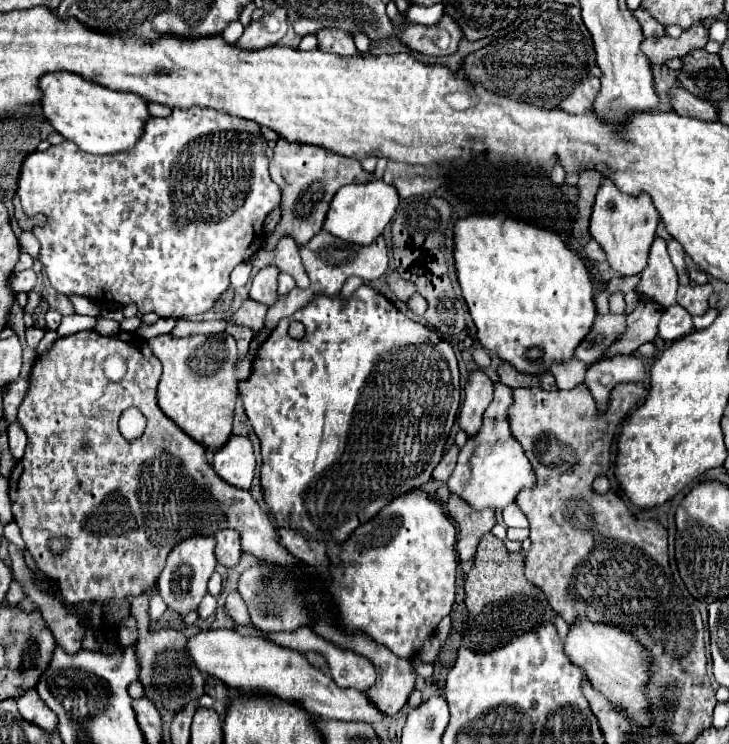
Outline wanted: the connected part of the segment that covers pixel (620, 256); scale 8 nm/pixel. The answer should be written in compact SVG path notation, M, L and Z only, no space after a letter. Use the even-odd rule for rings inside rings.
M604 180L594 202L594 212L590 218L590 236L602 246L606 252L606 260L612 270L620 272L622 276L640 274L648 264L648 250L652 240L656 238L658 214L646 194L640 198L632 198L616 190L610 180Z

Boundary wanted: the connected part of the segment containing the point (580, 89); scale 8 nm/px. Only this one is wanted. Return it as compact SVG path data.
M588 76L584 82L580 82L572 90L572 94L568 98L564 98L560 102L560 108L564 108L570 114L584 114L584 112L592 110L598 88L600 88L600 80L596 76Z

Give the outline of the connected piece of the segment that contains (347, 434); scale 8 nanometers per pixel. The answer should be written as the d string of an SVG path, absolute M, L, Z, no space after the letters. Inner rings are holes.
M360 286L348 298L342 298L340 294L334 294L332 298L316 296L312 302L308 302L304 308L294 312L292 316L280 320L280 324L272 330L272 334L260 344L252 364L252 376L246 382L240 382L238 386L248 420L256 436L260 438L260 446L262 446L262 494L278 520L284 520L288 516L292 522L290 526L304 532L306 538L310 540L344 542L348 534L356 530L356 526L374 518L396 496L402 496L418 488L420 484L426 484L432 478L432 470L436 468L436 464L440 462L444 454L444 444L448 440L448 434L452 430L456 410L460 404L460 376L458 376L456 354L450 344L440 346L440 342L442 340L438 338L436 332L430 332L430 328L426 328L424 324L406 318L402 312L396 310L396 306L390 300L386 300L382 294L378 294L370 286ZM292 320L298 320L304 324L302 340L294 340L288 336L288 324Z

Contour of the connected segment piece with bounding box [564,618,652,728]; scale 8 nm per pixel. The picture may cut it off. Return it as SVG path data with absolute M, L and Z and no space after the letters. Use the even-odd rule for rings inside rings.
M580 618L570 626L570 632L564 640L564 654L574 666L578 666L584 672L584 678L598 692L602 692L620 714L624 714L624 718L628 718L638 728L652 726L650 700L644 694L644 688L650 680L652 654L642 646L640 640L636 640L630 632L624 632L620 640L614 640L608 624Z

